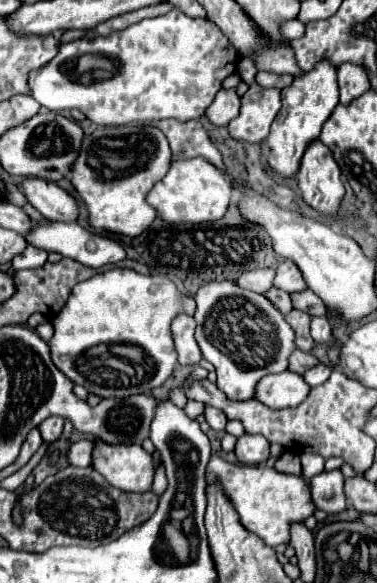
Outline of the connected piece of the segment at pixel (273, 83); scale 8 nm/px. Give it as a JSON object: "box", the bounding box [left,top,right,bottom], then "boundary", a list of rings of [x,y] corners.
{"box":[255,70,293,88],"boundary":[[[263,70],[257,72],[255,80],[263,88],[285,88],[285,86],[289,86],[293,82],[291,76],[275,76],[275,72],[271,74],[271,72],[263,72]]]}

